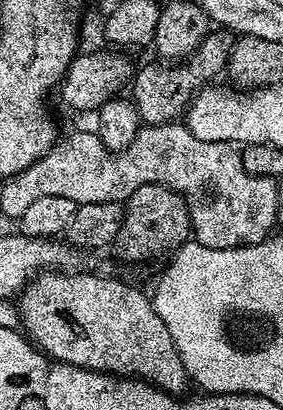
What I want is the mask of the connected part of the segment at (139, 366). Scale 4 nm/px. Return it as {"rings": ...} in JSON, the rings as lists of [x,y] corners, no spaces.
{"rings":[[[46,270],[26,284],[16,305],[20,312],[20,327],[28,339],[54,362],[79,366],[92,372],[140,378],[156,384],[162,392],[184,393],[181,391],[187,385],[187,377],[183,358],[179,358],[179,350],[175,350],[175,342],[171,342],[171,334],[163,318],[155,314],[152,299],[146,293],[144,296],[133,284],[81,271]]]}

